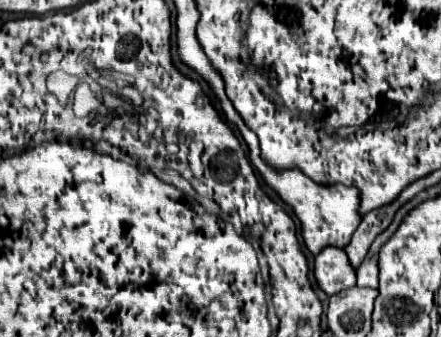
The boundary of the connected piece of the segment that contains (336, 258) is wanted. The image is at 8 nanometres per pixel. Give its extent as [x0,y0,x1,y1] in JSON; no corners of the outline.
[314,247,356,295]

